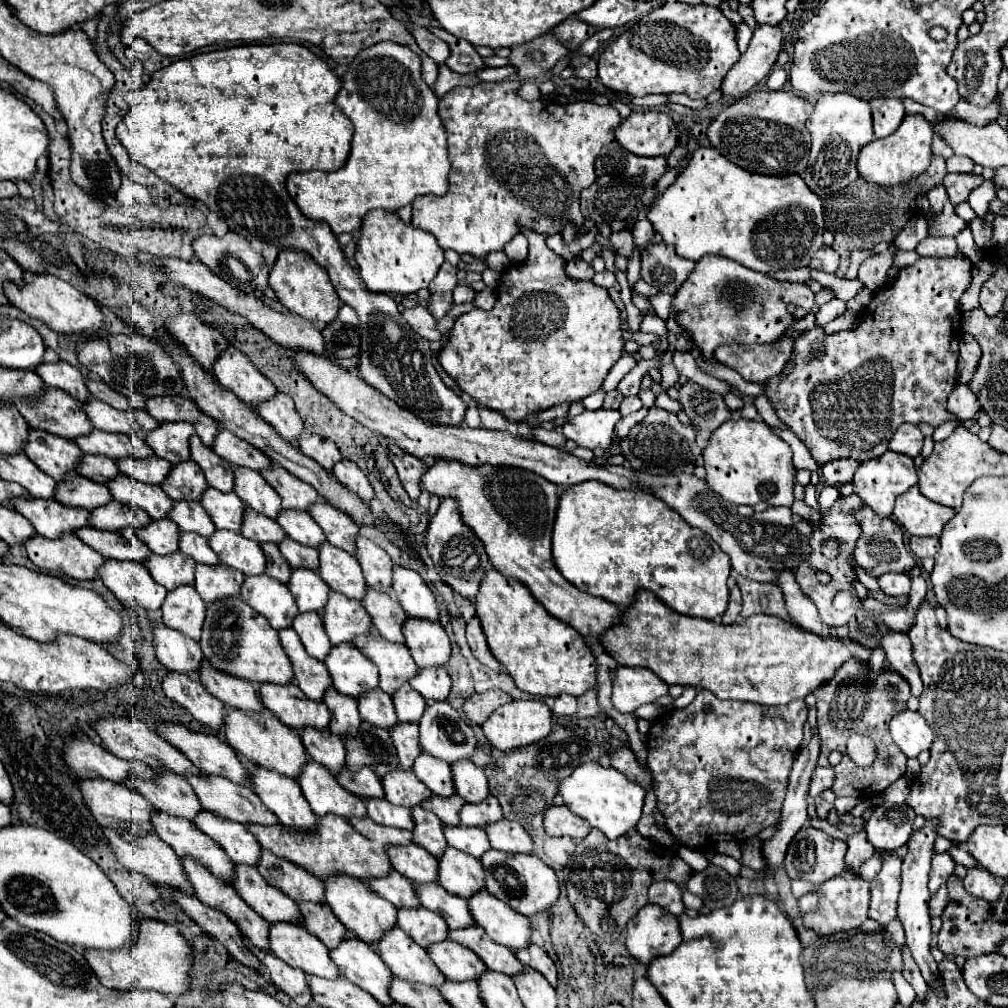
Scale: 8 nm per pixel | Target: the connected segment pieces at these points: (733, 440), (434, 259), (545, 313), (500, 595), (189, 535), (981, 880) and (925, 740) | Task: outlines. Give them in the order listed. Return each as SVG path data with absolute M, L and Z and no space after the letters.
M745 418L727 420L711 434L707 448L703 450L703 460L709 488L733 504L793 504L795 466L791 462L791 448L777 434L773 434L765 422L753 422Z
M369 212L365 224L361 224L355 260L359 274L371 292L395 294L411 294L427 288L439 266L445 262L443 250L439 248L435 236L403 222L397 212Z
M525 230L523 232L529 240L529 256L525 262L517 264L515 268L507 268L499 280L499 290L497 290L497 302L493 306L493 310L485 312L485 310L479 310L479 308L473 308L471 312L467 314L461 314L453 328L451 328L451 334L447 334L447 342L443 346L443 350L439 352L439 364L443 366L443 370L457 382L457 386L461 388L461 392L469 394L477 404L485 404L489 410L495 410L495 412L501 412L507 420L511 422L523 422L529 414L539 414L555 404L563 404L563 402L579 402L583 400L585 396L593 394L599 390L599 386L603 384L605 376L609 374L611 366L621 358L621 352L623 352L623 332L621 332L621 324L619 324L619 308L615 306L615 302L611 300L609 292L601 286L595 286L593 282L573 282L565 276L565 258L557 256L553 250L549 250L545 246L545 236L533 232L533 230Z
M489 566L477 596L471 598L471 602L481 618L493 656L505 666L521 692L539 698L557 698L561 694L583 696L595 686L597 662L585 638L569 624L551 616L521 582L511 580Z
M181 532L181 544L179 544L181 552L185 552L187 556L191 556L197 564L209 564L215 566L217 554L209 548L207 540L203 536L197 536L193 532Z
M977 866L969 868L967 876L963 878L963 884L969 894L983 898L983 900L997 900L997 896L1001 896L1001 892L1003 892L999 886L1001 882Z
M905 710L891 720L891 736L907 758L917 758L933 746L933 732L929 724L911 710Z

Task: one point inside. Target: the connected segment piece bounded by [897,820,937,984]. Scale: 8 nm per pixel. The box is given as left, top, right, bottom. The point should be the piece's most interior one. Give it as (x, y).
(914, 897)

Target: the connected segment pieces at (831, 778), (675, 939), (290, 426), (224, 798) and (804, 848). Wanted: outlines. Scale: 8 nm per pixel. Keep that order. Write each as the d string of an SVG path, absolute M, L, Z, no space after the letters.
M817 768L813 774L813 782L811 782L811 796L819 796L823 790L829 790L835 782L835 770L829 768Z
M647 904L627 924L627 950L643 964L673 952L681 942L677 916L661 906Z
M281 392L273 400L269 400L265 404L259 404L257 412L289 444L297 444L301 432L305 430L303 420L295 410L293 400L289 396L285 396L285 394L281 394Z
M189 776L189 784L193 786L197 798L201 800L201 806L207 812L213 812L215 816L221 816L223 820L239 822L239 824L261 824L261 826L277 826L279 820L261 804L259 796L245 784L233 784L231 780L219 778L219 776Z
M807 826L801 828L801 832L797 832L797 836L791 840L785 858L785 870L789 878L801 878L813 884L823 884L825 880L839 876L845 870L845 854L847 854L847 842L831 838L825 832Z

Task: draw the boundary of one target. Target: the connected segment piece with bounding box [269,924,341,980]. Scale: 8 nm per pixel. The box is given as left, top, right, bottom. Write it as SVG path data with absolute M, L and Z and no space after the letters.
M271 924L269 944L275 956L285 960L291 968L299 968L305 974L331 978L339 976L339 968L333 964L329 950L303 926Z

